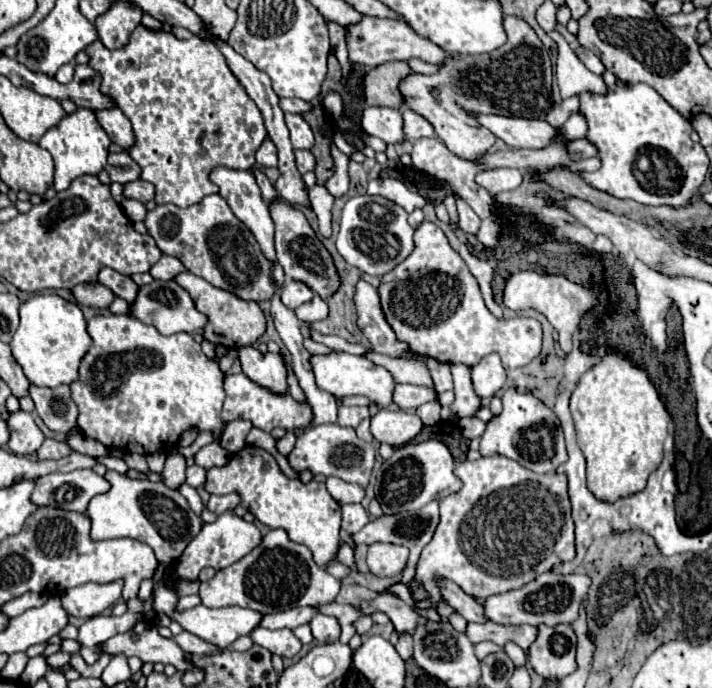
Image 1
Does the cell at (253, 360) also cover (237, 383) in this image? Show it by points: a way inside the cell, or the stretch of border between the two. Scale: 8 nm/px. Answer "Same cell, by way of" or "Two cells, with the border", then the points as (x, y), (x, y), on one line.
Two cells, with the border (242, 373), (246, 374), (256, 384), (260, 384), (260, 386), (272, 390), (272, 392), (287, 392)

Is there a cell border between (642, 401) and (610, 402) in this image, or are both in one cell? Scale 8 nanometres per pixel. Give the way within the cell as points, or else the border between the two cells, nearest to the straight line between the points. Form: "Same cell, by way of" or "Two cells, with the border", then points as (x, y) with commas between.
Same cell, by way of (626, 406)

